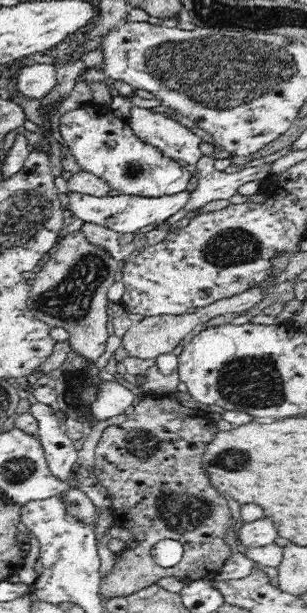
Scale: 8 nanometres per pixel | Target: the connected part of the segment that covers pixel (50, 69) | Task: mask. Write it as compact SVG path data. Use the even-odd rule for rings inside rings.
M54 63L26 65L20 70L17 79L17 90L20 94L41 98L56 86L56 67Z

